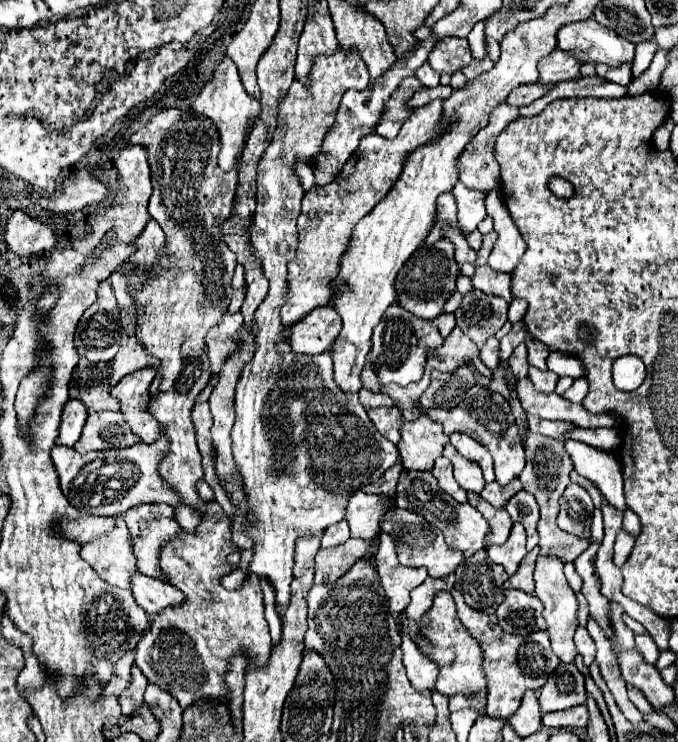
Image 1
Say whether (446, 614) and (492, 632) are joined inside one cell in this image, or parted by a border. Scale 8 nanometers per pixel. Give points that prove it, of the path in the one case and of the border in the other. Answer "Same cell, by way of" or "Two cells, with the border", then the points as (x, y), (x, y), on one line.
Two cells, with the border (450, 592), (454, 598), (460, 621), (464, 623), (465, 628), (472, 634), (472, 637), (476, 638), (477, 644), (480, 644), (482, 648), (485, 671)

